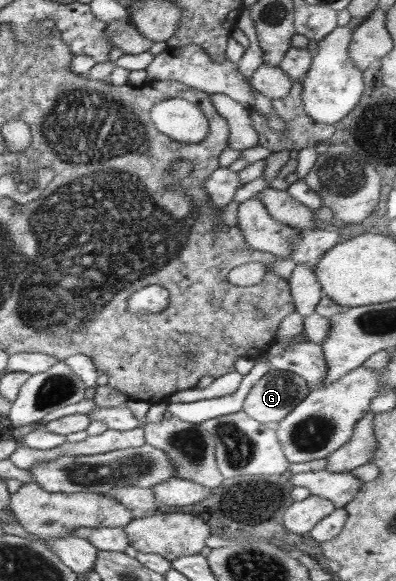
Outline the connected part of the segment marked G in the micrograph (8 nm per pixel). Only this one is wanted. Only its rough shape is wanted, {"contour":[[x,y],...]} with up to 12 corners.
{"contour":[[270,368],[243,410],[274,426],[311,390],[300,375]]}

